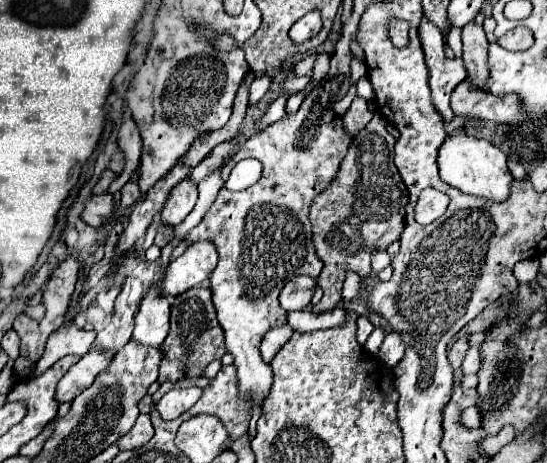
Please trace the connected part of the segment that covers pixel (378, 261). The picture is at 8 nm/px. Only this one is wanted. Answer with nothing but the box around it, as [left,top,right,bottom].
[371,250,391,273]

